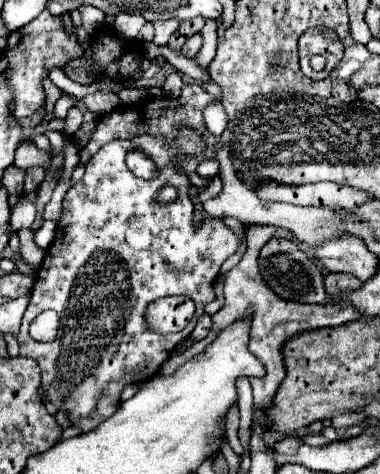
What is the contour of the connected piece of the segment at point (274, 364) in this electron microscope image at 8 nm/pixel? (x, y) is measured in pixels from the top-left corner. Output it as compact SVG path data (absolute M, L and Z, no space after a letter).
M252 227L246 233L246 251L240 259L240 263L236 267L232 267L226 277L224 277L224 297L226 297L226 305L212 315L214 325L218 325L220 331L224 331L232 321L244 319L246 313L252 309L252 317L250 317L250 343L248 349L254 357L258 357L266 369L264 377L250 377L252 389L254 389L254 407L256 409L264 409L272 403L272 397L280 385L280 381L284 379L284 361L280 357L280 345L284 345L284 341L288 341L290 337L294 337L296 333L302 331L310 331L310 329L320 329L320 327L338 327L344 323L350 323L354 319L360 317L360 313L354 313L356 309L352 309L350 305L340 305L340 303L326 303L326 305L304 305L304 303L294 303L294 301L286 301L276 297L276 293L272 293L266 285L264 279L260 277L258 271L258 253L262 249L262 245L274 235L276 229L272 227Z

